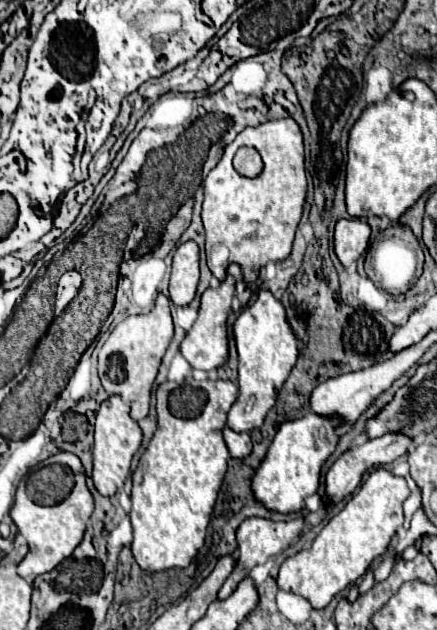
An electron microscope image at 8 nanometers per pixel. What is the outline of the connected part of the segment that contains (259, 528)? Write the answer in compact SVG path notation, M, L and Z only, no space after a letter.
M247 518L241 522L239 530L237 530L237 550L239 550L239 558L237 564L231 572L231 576L225 580L225 584L219 590L219 600L225 600L235 588L237 584L249 574L249 570L257 564L265 564L267 558L275 556L277 552L281 552L283 548L287 548L299 534L303 528L303 518L297 520L289 520L289 522L273 522L273 520L265 520L265 518Z

